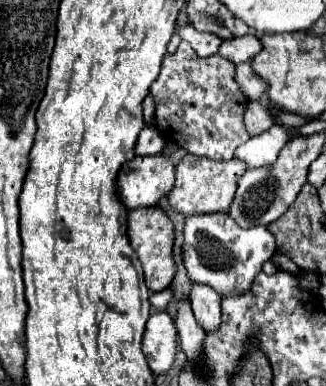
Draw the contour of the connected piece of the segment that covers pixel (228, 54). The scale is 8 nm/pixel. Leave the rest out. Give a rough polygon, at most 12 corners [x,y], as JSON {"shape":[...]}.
{"shape":[[255,34],[231,38],[219,54],[233,64],[249,62],[261,52]]}

